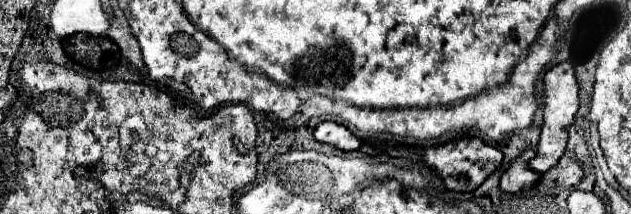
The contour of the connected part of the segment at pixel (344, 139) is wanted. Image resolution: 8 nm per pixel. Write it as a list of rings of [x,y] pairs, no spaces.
[[[322,122],[316,130],[314,130],[314,138],[322,144],[330,144],[336,146],[338,150],[360,150],[362,142],[360,138],[356,138],[346,126],[336,124],[336,122]]]

